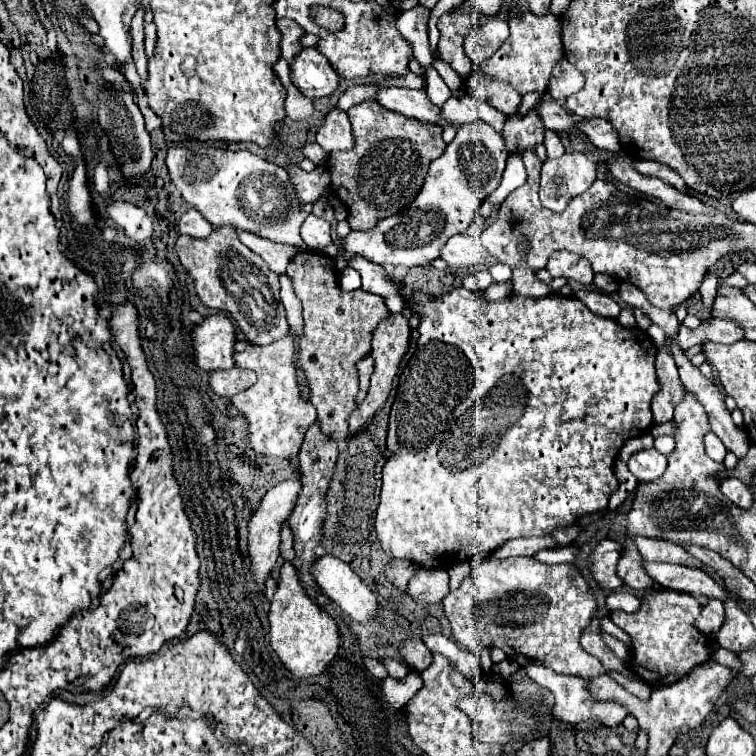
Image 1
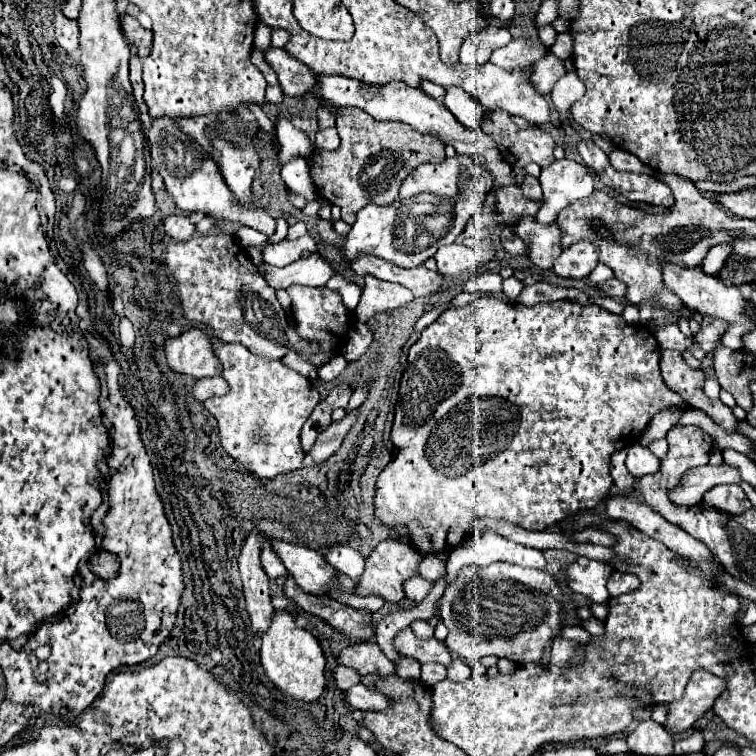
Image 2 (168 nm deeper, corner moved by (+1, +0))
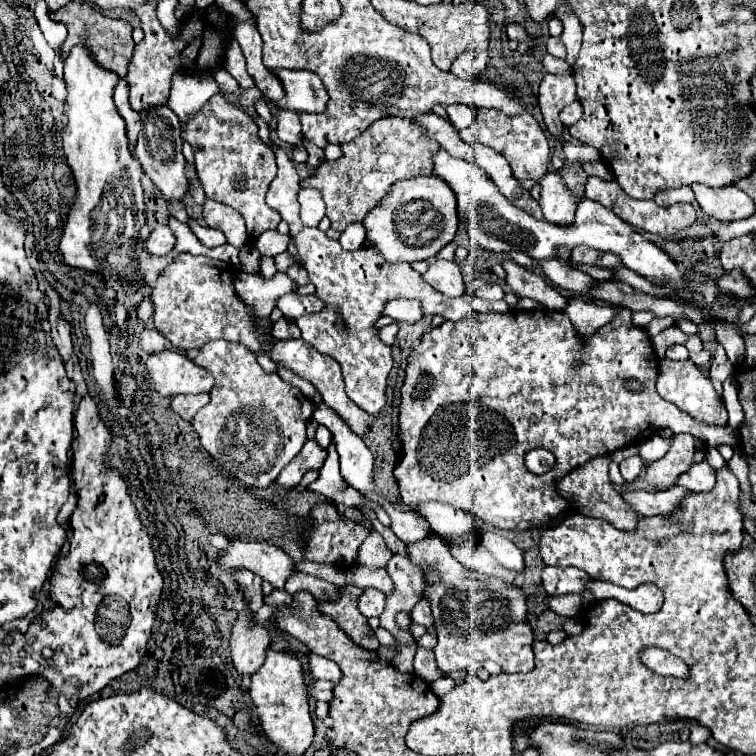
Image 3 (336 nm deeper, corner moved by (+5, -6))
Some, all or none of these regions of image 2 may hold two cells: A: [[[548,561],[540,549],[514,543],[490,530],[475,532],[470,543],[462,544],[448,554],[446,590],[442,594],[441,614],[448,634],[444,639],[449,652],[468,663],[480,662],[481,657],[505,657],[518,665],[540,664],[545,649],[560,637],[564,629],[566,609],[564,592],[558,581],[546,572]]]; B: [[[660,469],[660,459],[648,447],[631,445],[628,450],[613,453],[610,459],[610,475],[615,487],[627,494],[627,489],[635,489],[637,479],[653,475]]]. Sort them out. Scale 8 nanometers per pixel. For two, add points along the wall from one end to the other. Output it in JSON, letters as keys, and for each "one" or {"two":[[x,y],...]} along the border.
{"A":{"two":[[545,570],[521,566],[504,560],[485,565],[467,564],[447,586]]},"B":{"two":[[628,450],[625,466],[636,479]]}}

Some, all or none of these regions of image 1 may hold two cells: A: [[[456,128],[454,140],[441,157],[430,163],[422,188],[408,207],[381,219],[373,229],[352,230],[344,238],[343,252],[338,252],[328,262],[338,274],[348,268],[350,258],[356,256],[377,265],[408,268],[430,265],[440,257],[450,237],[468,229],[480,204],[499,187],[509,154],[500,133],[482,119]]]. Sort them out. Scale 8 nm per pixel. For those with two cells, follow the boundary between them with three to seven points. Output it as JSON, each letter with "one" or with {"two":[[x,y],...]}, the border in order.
{"A":"one"}

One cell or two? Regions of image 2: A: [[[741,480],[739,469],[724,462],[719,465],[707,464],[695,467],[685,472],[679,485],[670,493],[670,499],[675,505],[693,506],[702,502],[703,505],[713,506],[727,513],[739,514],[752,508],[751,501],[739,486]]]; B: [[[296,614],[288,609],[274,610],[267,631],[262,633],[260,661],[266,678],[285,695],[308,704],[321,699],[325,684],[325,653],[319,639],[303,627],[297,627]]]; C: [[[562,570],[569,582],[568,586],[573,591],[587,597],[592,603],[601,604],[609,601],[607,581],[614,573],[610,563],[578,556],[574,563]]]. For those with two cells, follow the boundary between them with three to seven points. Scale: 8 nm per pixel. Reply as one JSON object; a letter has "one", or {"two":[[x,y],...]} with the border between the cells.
{"A":{"two":[[738,485],[736,483],[716,484],[703,495],[702,501]]},"B":"one","C":"one"}

